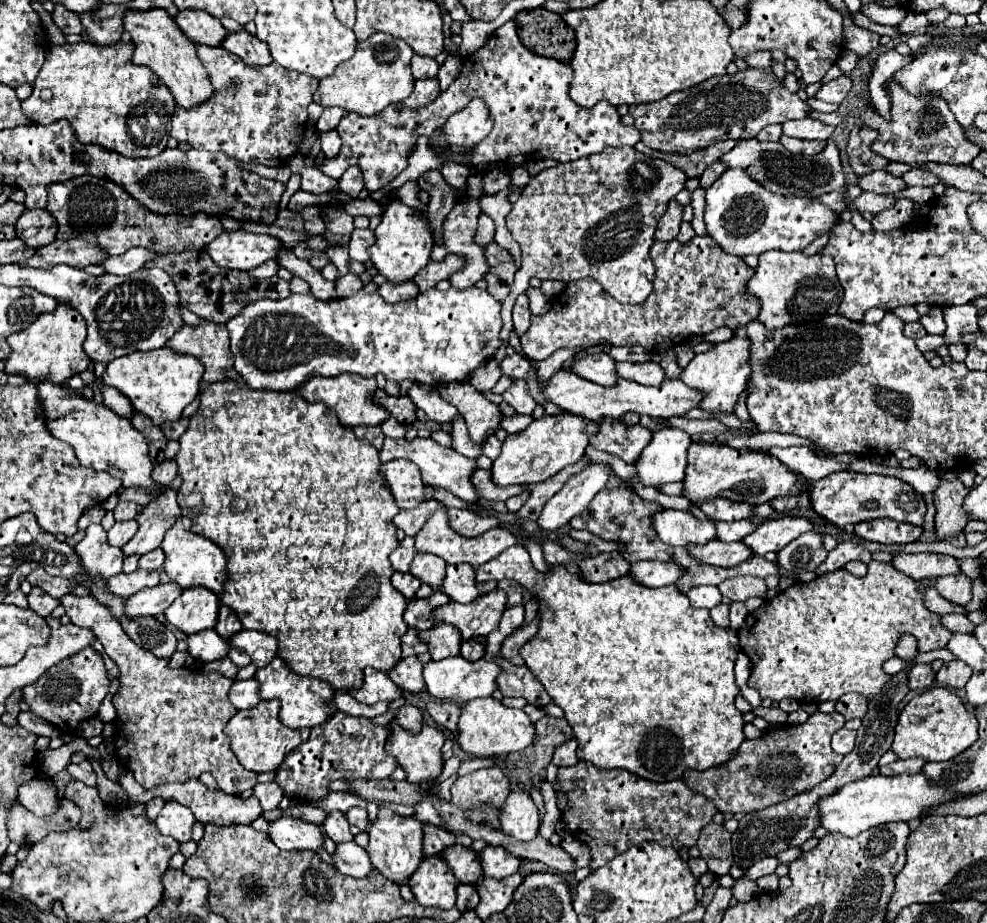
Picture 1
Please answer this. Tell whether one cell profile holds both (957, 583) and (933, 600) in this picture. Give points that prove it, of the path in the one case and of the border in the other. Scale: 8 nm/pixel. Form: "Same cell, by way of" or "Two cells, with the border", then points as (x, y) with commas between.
Two cells, with the border (935, 586), (936, 590), (946, 600), (949, 600), (954, 604), (959, 604), (960, 606), (967, 607)

